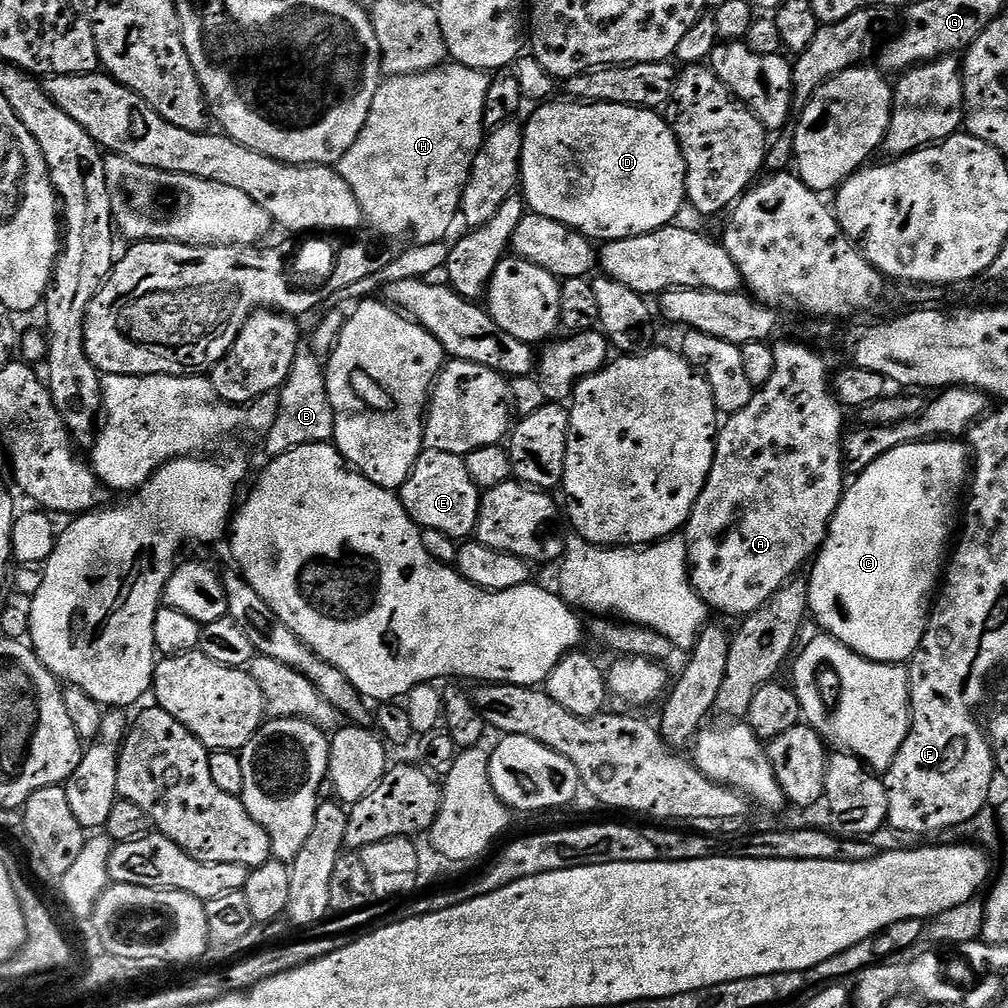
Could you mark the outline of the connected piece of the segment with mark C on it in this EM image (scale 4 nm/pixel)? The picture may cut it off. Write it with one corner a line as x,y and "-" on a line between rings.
941,438
939,440
924,440
920,444
898,446
886,454
882,454
882,458
878,458
878,462
866,466
864,473
855,477
847,485
845,494
840,499
838,510
829,523
828,537
824,539
823,546
814,557
814,563
811,565
811,568
813,567
812,576
807,577
808,611
811,619
819,625
821,633
833,636
835,640
842,642
852,652
857,652
860,656
865,656
867,660
873,660
879,664
903,665
905,662
911,661
913,654
920,648
922,638
926,634
930,609
934,603
934,593
941,583
942,573
946,568
946,557
950,552
950,541
953,539
954,529
958,524
958,513
962,508
962,497
965,495
966,485
969,480
969,449
959,439

